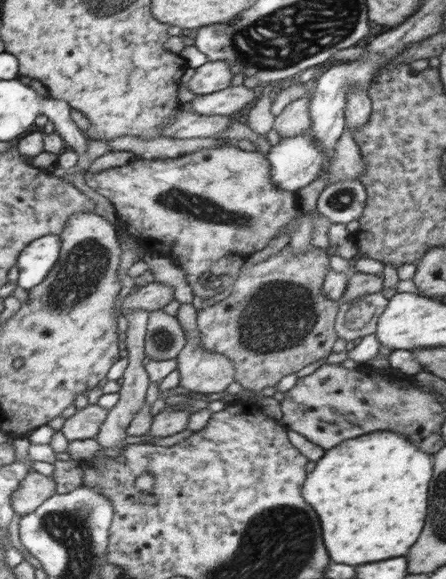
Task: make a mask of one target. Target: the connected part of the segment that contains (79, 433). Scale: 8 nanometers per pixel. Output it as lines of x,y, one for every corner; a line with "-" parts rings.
88,404
64,421
62,432
67,441
95,438
106,415
104,407

